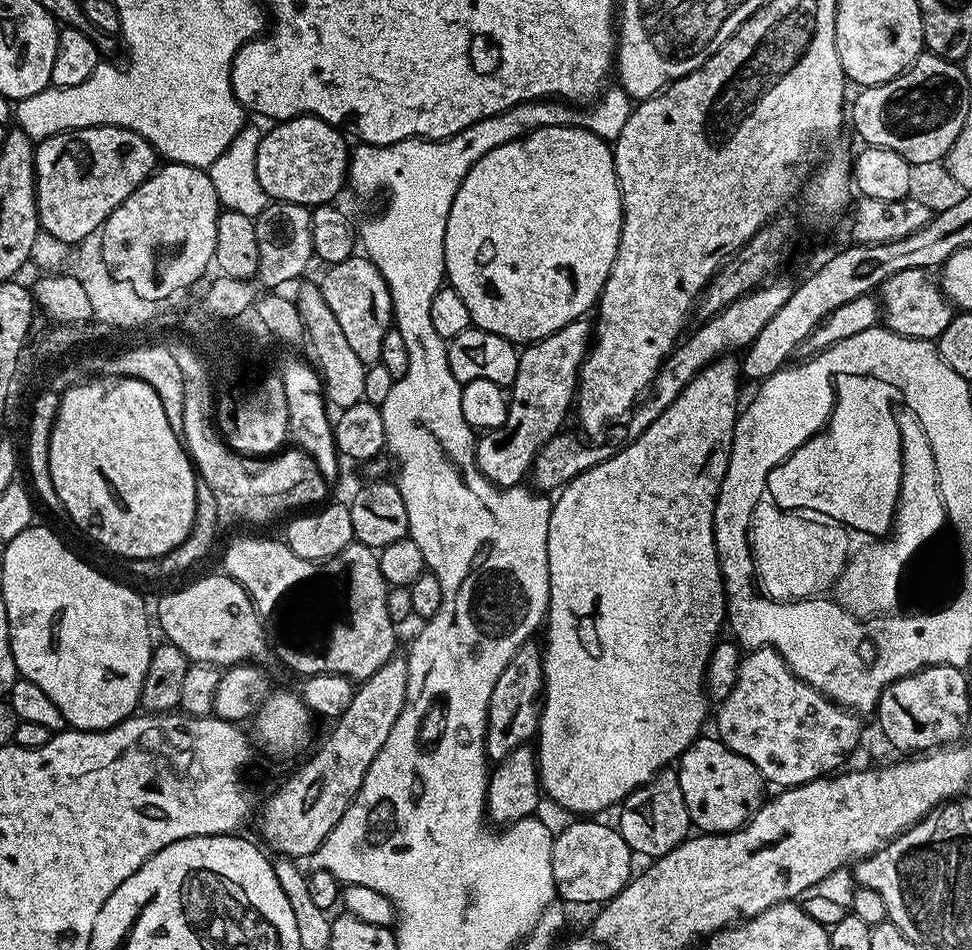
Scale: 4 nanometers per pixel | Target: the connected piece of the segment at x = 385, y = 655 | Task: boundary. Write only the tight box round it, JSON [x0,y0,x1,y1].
[223,536,397,682]

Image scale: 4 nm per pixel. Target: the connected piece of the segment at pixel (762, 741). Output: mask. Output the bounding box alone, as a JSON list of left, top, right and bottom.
[718,648,861,789]

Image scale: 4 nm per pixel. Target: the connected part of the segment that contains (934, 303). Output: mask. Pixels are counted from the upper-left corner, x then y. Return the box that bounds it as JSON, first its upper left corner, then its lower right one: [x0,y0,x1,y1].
[878,269,954,341]

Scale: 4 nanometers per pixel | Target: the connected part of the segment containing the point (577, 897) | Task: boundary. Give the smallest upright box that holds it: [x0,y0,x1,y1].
[550,818,634,906]

